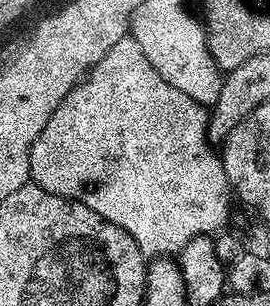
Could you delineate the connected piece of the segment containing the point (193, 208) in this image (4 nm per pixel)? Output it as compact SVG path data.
M128 35L93 65L52 111L52 119L44 123L44 131L32 143L30 176L44 191L84 203L96 215L116 223L132 235L147 258L173 258L192 239L217 234L230 217L232 187L224 175L221 156L206 137L207 120L207 106L176 91L148 63L140 43Z

